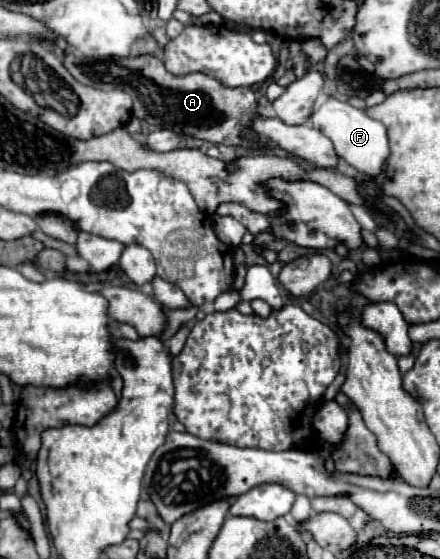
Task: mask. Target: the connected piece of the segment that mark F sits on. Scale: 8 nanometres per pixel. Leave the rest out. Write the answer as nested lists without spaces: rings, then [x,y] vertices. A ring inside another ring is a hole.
[[[329,97],[319,109],[315,109],[311,113],[311,123],[313,123],[315,129],[319,127],[327,137],[331,137],[331,141],[333,141],[335,151],[339,153],[339,157],[343,157],[357,171],[361,171],[363,175],[367,175],[371,179],[375,179],[375,177],[381,175],[383,165],[391,157],[387,129],[385,129],[385,125],[381,121],[375,121],[375,119],[367,117],[365,111],[355,109],[355,107],[351,107],[345,101]]]

